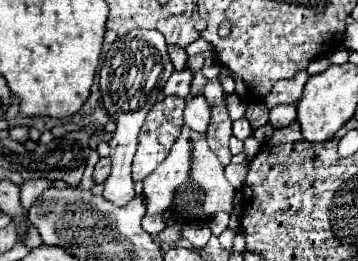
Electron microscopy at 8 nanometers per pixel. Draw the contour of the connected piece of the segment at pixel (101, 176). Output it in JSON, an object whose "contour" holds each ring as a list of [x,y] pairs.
{"contour":[[[102,157],[102,159],[96,163],[96,167],[94,167],[94,179],[96,179],[96,183],[104,183],[104,181],[106,181],[108,173],[112,171],[110,167],[112,167],[110,157]]]}

